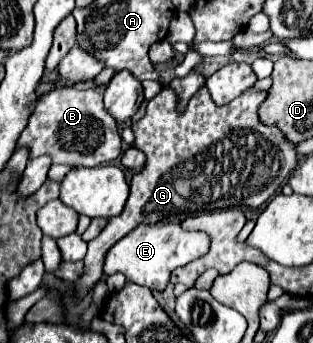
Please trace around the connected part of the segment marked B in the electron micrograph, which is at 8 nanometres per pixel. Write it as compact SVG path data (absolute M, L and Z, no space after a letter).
M65 84L39 96L25 130L19 134L17 148L27 148L29 160L47 154L53 164L99 166L113 162L121 154L121 136L117 122L103 108L101 92L77 90Z

